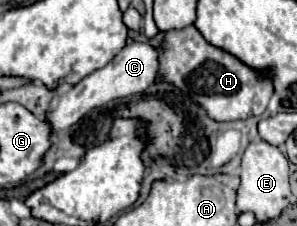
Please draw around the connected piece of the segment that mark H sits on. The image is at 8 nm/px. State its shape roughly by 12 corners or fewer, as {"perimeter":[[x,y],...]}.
{"perimeter":[[166,32],[158,80],[214,120],[262,116],[270,76],[200,36]]}

